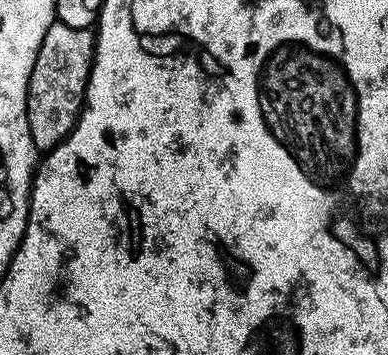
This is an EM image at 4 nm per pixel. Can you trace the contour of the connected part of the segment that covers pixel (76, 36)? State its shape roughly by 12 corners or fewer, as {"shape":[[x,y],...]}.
{"shape":[[55,22],[26,99],[39,153],[76,126],[94,65],[91,29]]}

